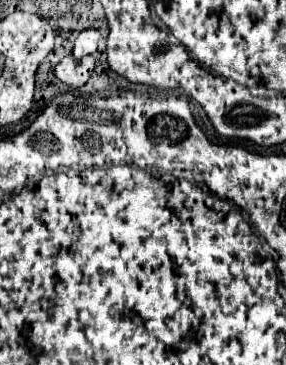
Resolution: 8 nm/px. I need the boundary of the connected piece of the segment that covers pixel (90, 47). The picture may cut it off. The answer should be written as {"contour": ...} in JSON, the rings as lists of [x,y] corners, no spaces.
{"contour":[[[87,28],[83,30],[77,40],[75,40],[75,48],[73,48],[73,56],[75,58],[83,58],[87,54],[95,54],[97,52],[97,42],[99,42],[99,30],[95,28]]]}

